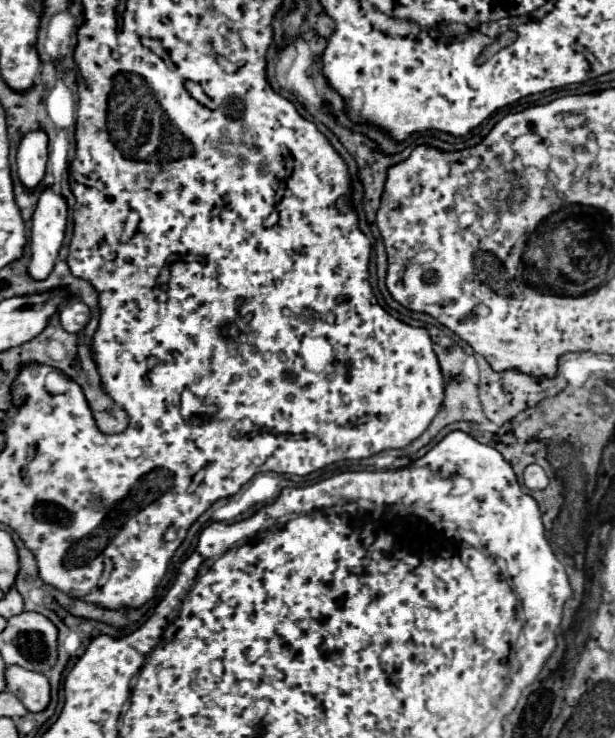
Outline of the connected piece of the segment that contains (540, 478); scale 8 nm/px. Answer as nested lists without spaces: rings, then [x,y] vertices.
[[[528,465],[524,469],[524,485],[528,489],[544,489],[548,485],[548,477],[546,477],[546,471],[540,467],[540,465]]]

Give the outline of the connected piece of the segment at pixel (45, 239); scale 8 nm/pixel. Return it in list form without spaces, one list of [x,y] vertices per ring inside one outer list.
[[[52,189],[40,193],[38,207],[32,217],[32,235],[30,235],[30,263],[26,273],[34,281],[46,279],[58,259],[58,251],[64,241],[66,231],[66,201],[56,195]]]

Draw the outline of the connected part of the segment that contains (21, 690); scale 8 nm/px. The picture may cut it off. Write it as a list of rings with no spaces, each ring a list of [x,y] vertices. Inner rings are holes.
[[[14,665],[14,667],[6,667],[4,679],[6,679],[6,689],[14,693],[28,711],[38,713],[48,707],[50,683],[42,673],[26,671]]]

